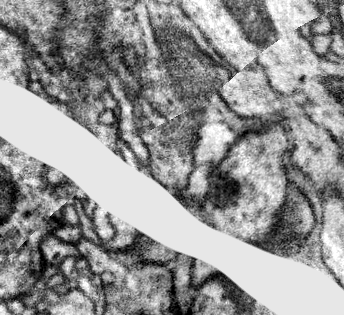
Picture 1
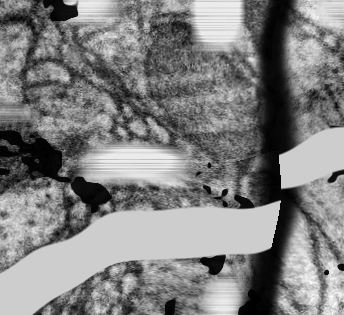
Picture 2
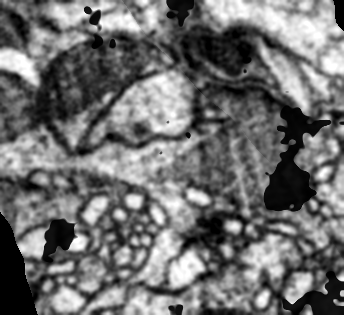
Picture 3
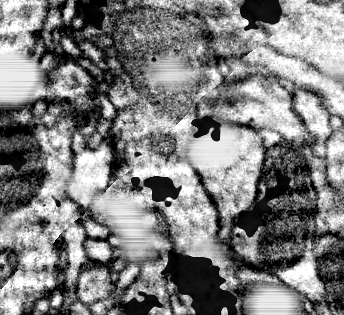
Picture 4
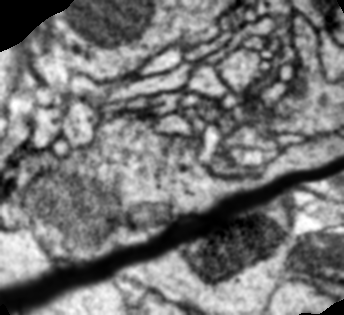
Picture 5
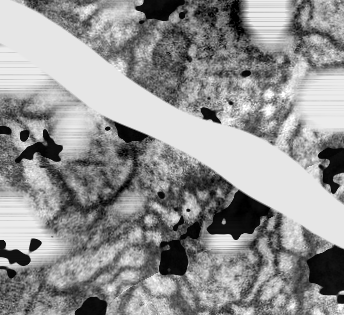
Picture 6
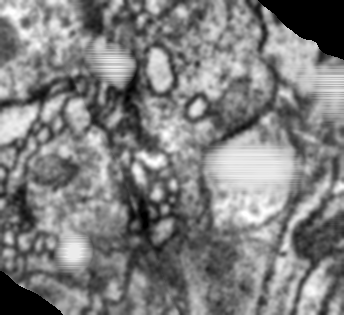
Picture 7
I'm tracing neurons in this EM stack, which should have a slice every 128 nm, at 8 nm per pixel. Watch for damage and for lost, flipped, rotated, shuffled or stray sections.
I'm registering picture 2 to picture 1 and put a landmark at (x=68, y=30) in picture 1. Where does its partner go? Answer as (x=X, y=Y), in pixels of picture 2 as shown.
(x=68, y=43)

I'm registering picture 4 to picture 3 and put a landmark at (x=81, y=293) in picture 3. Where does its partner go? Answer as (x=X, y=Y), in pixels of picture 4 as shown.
(x=76, y=307)

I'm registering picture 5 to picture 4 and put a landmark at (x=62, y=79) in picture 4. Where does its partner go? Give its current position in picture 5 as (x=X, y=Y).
(x=61, y=99)

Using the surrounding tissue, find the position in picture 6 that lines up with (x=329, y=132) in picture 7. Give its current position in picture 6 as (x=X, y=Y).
(x=77, y=21)

